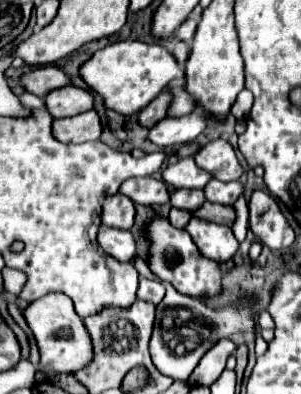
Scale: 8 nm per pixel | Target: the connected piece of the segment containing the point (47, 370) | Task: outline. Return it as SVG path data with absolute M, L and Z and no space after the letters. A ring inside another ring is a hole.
M49 292L41 296L39 300L31 302L25 310L23 316L27 320L27 326L33 332L33 338L39 348L39 364L37 372L43 372L47 378L53 378L63 372L73 372L89 362L91 348L89 348L89 334L85 332L85 326L81 318L73 310L73 302L69 296L61 292Z

